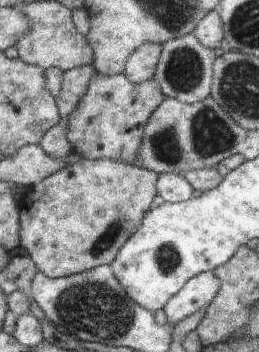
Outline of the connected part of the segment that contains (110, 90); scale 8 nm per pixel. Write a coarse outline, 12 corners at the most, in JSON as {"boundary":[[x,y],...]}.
{"boundary":[[94,73],[67,118],[72,151],[137,163],[165,98]]}

